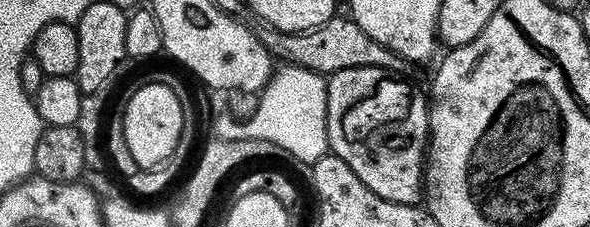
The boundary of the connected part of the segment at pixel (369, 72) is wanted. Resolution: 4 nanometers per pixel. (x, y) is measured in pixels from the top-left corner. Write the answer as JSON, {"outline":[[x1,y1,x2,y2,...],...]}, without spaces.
{"outline":[[350,67,327,80,327,146,330,154,344,159,353,173,373,193,394,203,414,204,421,195,425,148,429,143,429,99,411,83,390,79,383,67]]}

